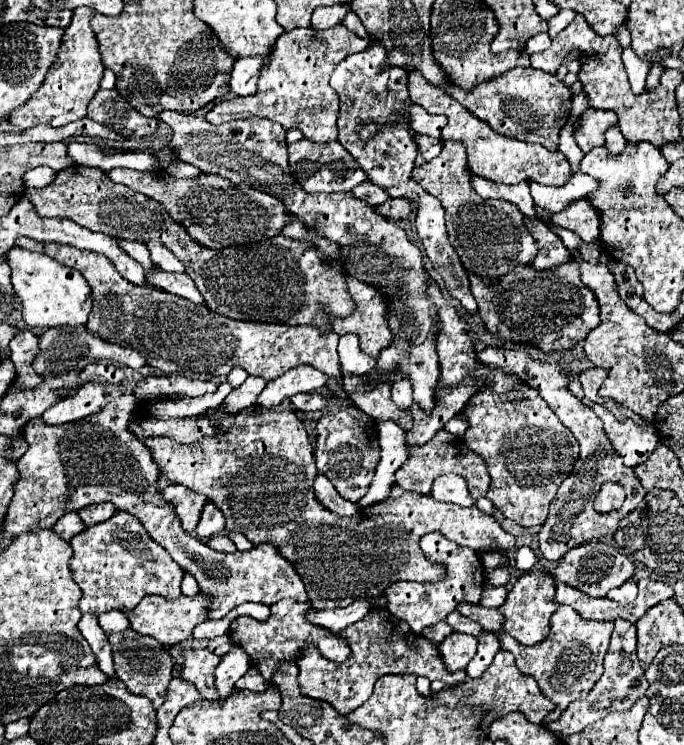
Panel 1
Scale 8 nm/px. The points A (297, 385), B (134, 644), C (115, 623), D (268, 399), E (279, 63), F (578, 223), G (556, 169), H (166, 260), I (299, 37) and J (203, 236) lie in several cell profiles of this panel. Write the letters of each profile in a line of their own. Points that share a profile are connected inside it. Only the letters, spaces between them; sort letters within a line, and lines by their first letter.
A D
B
C
E I
F
G
H
J

